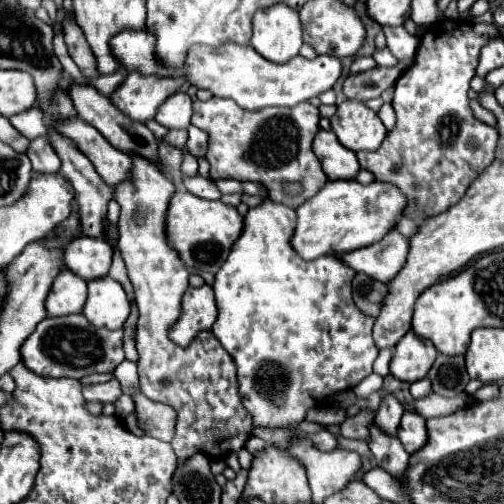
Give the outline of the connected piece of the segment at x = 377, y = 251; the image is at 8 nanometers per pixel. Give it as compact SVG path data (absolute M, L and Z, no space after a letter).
M392 229L388 235L384 235L384 239L380 239L380 243L372 243L372 247L360 247L360 251L350 251L340 259L356 273L366 273L376 281L388 283L392 275L404 267L406 255L408 239Z

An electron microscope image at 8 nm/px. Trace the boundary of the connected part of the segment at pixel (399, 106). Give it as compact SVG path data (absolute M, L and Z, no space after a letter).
M442 19L428 25L420 37L414 65L408 71L404 71L402 77L396 81L396 93L392 99L392 109L396 113L394 129L386 135L380 149L356 153L360 167L370 171L374 175L374 181L392 183L400 187L400 191L404 191L408 199L404 215L416 223L420 223L420 219L438 215L448 207L452 207L454 203L458 203L464 197L470 183L494 159L496 145L498 145L498 131L478 121L472 115L468 105L468 89L470 89L470 79L476 75L480 49L484 47L484 43L488 43L488 39L496 35L498 35L496 25L488 25L488 23Z

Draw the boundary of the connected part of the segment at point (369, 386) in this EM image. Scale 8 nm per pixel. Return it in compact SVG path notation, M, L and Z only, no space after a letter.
M372 373L372 375L364 377L364 379L354 387L354 393L356 393L358 397L368 397L370 393L378 391L380 387L382 387L382 377L376 375L376 373Z

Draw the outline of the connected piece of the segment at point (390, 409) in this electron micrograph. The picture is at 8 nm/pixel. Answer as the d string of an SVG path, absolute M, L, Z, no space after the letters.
M386 395L376 411L376 425L382 427L388 435L396 435L396 429L400 425L400 417L404 413L402 403L394 395Z

